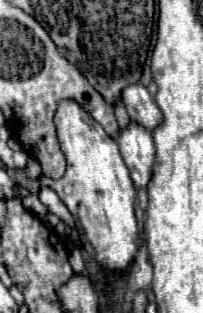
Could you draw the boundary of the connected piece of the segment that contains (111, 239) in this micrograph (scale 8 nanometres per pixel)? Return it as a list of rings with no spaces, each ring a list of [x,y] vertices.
[[[75,100],[59,102],[55,112],[55,128],[61,152],[67,160],[67,170],[61,180],[41,175],[39,182],[42,186],[53,188],[61,202],[69,208],[83,248],[103,268],[123,270],[133,262],[141,242],[133,212],[135,186],[121,158],[119,144]]]

